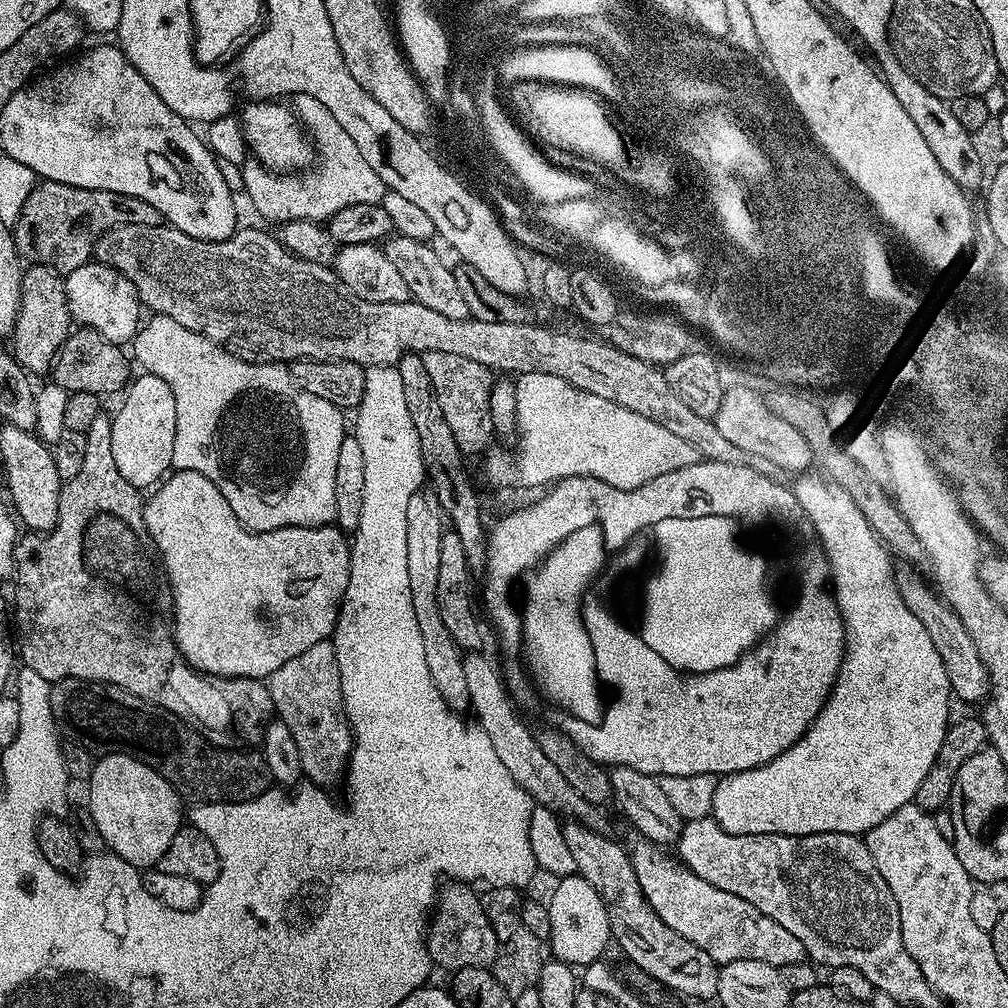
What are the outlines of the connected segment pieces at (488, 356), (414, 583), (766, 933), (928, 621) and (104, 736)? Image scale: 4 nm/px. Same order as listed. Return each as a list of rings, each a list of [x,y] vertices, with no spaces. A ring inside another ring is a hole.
[[[167,223],[158,226],[118,226],[101,236],[96,243],[94,256],[99,263],[118,270],[118,274],[131,282],[141,305],[147,311],[149,308],[149,313],[174,318],[178,326],[201,332],[208,340],[221,346],[245,344],[272,362],[345,360],[361,366],[396,366],[403,356],[409,354],[445,352],[462,354],[462,358],[474,358],[474,362],[492,369],[496,374],[549,372],[570,382],[578,390],[598,394],[598,398],[606,398],[606,402],[618,402],[618,406],[626,406],[626,410],[634,410],[634,414],[642,414],[642,418],[658,422],[658,426],[690,442],[690,446],[694,446],[694,450],[698,450],[705,460],[750,466],[750,470],[758,470],[758,474],[766,474],[766,478],[771,480],[783,481],[786,476],[769,459],[750,454],[725,439],[715,419],[708,420],[694,414],[674,394],[670,382],[657,365],[630,358],[630,354],[618,350],[607,339],[571,336],[568,332],[555,332],[552,328],[543,328],[533,322],[482,322],[471,318],[455,321],[411,298],[406,302],[366,302],[351,292],[329,265],[298,258],[273,233],[271,236],[260,228],[241,227],[225,240],[199,240],[190,238],[190,234],[182,234],[182,230]]]
[[[430,486],[417,487],[410,494],[410,502],[406,506],[406,567],[410,573],[410,598],[414,598],[414,618],[418,618],[422,646],[426,646],[426,666],[430,666],[434,686],[453,712],[463,713],[469,707],[464,657],[450,630],[446,630],[438,610],[438,569],[445,531],[446,513],[438,494]]]
[[[640,838],[637,841],[636,845],[631,845],[630,855],[646,902],[650,902],[654,914],[658,914],[670,930],[682,934],[686,942],[694,942],[698,950],[706,950],[717,965],[723,966],[735,960],[757,960],[780,969],[806,960],[802,942],[798,942],[790,930],[778,926],[774,918],[766,918],[762,910],[750,906],[746,898],[718,890],[718,886],[710,886],[710,882],[698,878],[686,868],[675,863],[672,865],[660,853],[663,851],[649,840]]]
[[[897,571],[896,585],[902,594],[902,602],[910,606],[910,614],[914,614],[914,618],[922,622],[926,634],[930,634],[930,642],[934,642],[934,650],[938,650],[938,658],[942,658],[942,666],[946,666],[946,678],[951,695],[955,699],[957,696],[958,699],[965,700],[968,704],[974,703],[975,700],[983,701],[990,691],[990,685],[986,666],[978,658],[978,649],[974,647],[970,634],[966,634],[966,626],[962,626],[962,618],[954,614],[949,604],[945,604],[934,591],[933,585],[927,579],[925,580],[916,572]]]
[[[58,680],[50,690],[50,710],[65,741],[80,744],[97,757],[115,752],[134,758],[154,770],[176,791],[181,801],[192,804],[245,804],[269,791],[273,778],[263,755],[218,748],[174,714],[97,680]]]

